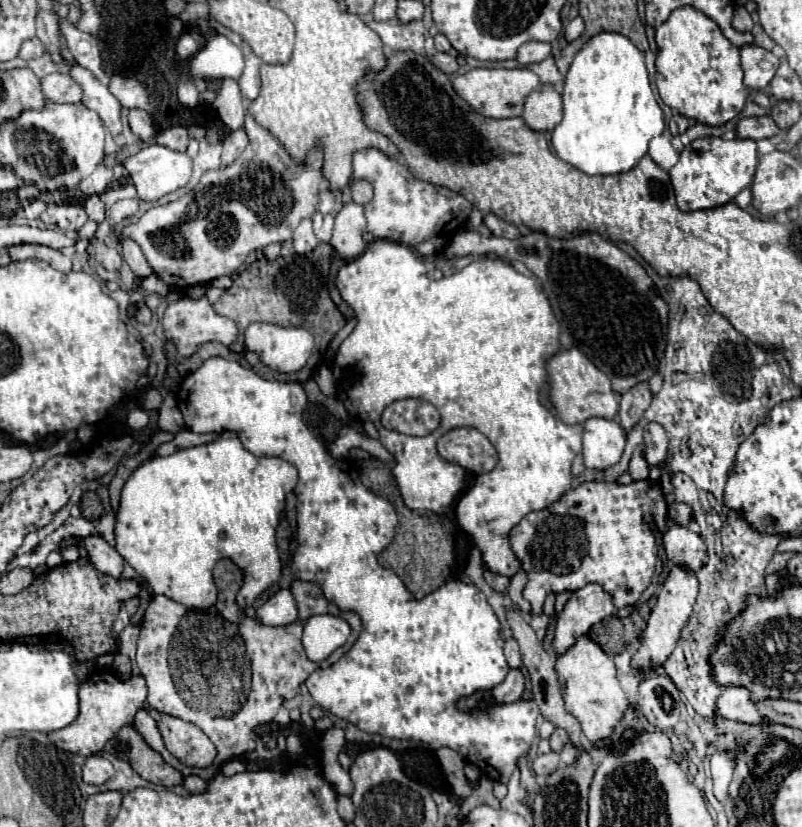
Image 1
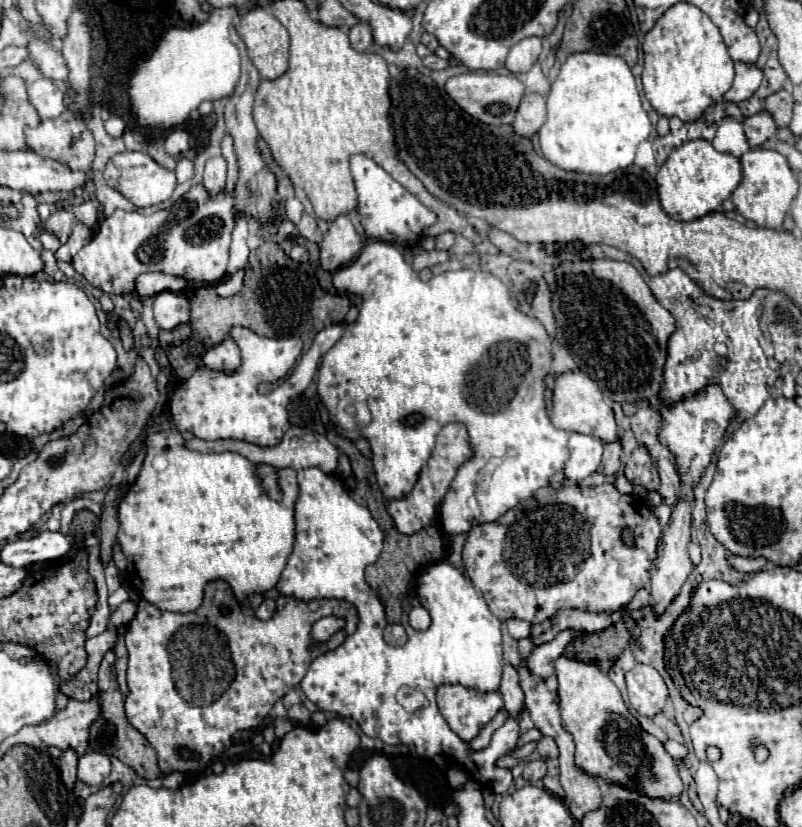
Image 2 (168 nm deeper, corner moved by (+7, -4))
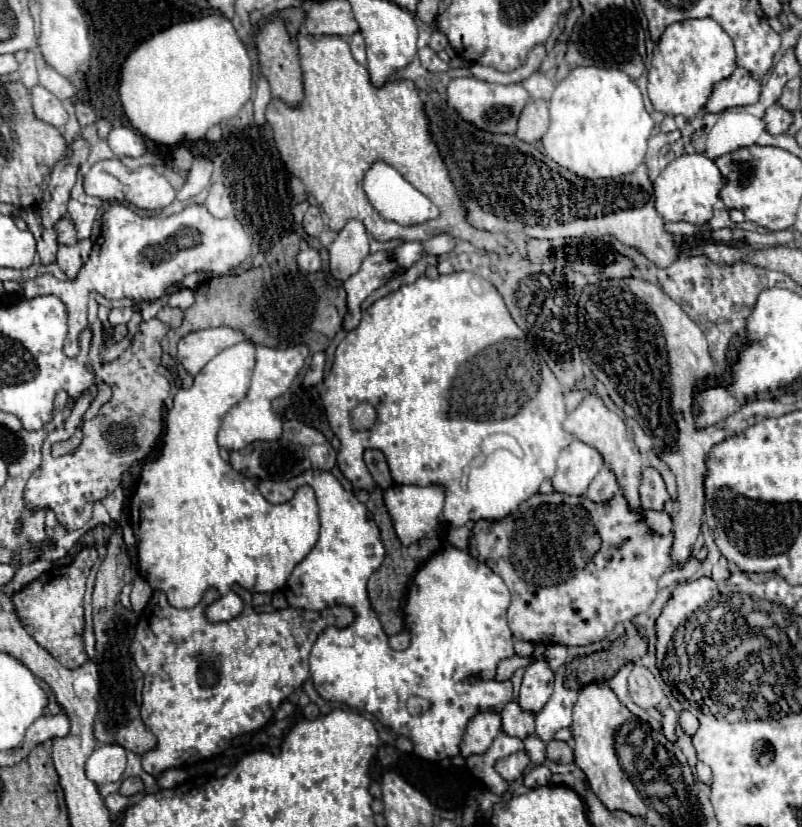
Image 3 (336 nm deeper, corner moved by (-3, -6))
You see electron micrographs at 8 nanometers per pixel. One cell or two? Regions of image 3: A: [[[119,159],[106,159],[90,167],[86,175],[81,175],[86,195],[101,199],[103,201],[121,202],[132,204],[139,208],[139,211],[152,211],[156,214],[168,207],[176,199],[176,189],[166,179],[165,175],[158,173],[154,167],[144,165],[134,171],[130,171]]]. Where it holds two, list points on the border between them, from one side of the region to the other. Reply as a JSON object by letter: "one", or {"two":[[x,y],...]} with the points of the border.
{"A":"one"}

